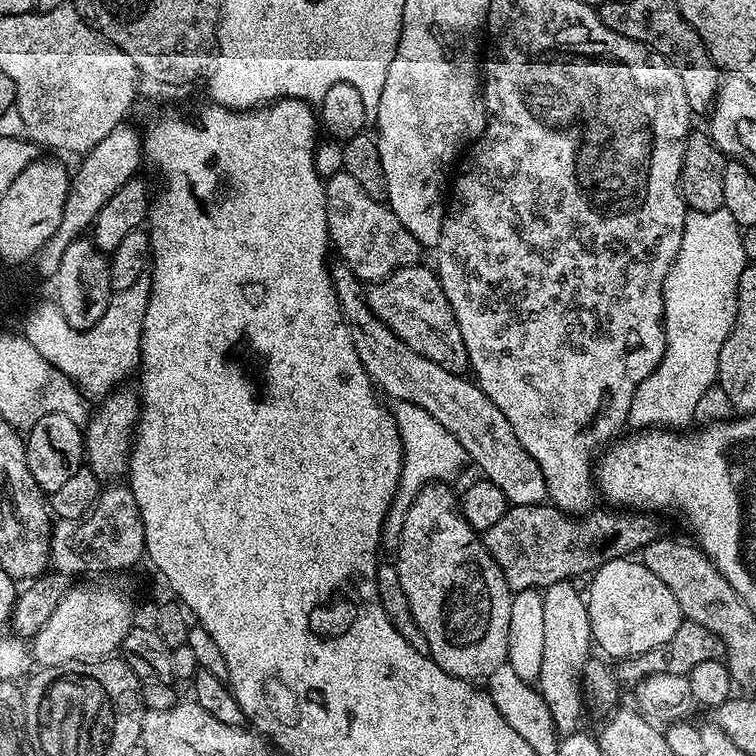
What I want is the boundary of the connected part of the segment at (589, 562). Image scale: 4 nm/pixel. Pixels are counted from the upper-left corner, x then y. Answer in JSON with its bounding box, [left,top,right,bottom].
[482,502,657,593]

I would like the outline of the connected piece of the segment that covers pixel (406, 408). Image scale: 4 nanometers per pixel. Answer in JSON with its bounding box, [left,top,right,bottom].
[382,403,466,550]

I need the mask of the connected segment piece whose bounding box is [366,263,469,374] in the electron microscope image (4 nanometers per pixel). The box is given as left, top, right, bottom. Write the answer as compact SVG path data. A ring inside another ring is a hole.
M423 263L411 264L400 268L384 280L369 283L366 288L368 306L410 350L438 362L446 370L457 374L469 371L466 342L462 330L454 318L454 310L440 285L440 278L431 267L424 268Z

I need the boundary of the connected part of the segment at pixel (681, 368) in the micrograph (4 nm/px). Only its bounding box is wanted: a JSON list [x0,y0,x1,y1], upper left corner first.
[628,207,746,430]

